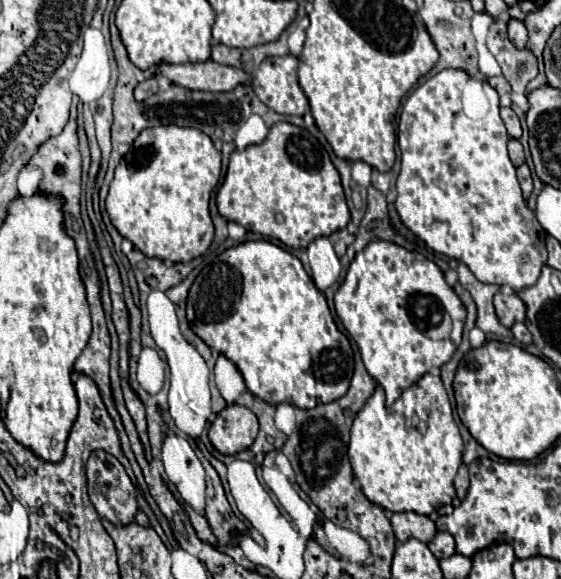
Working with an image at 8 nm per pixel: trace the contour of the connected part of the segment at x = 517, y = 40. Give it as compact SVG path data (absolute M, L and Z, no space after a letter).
M514 18L508 20L508 36L510 36L510 40L512 40L512 44L516 48L526 48L528 30L526 30L526 26L520 20L514 20Z

